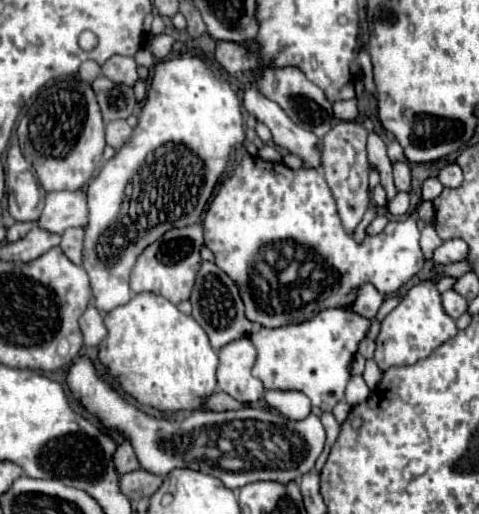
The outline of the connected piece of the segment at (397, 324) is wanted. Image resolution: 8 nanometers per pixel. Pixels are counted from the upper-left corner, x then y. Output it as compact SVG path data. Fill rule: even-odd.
M421 281L415 287L407 291L403 301L383 319L381 333L377 337L377 349L375 349L375 361L381 367L381 371L387 371L395 365L413 365L419 359L429 357L439 345L449 341L457 335L455 321L445 315L441 307L441 295L431 281Z

